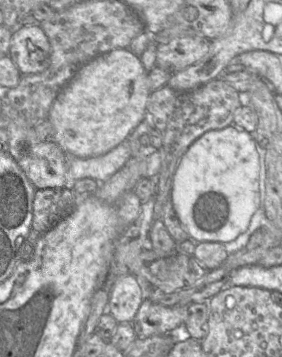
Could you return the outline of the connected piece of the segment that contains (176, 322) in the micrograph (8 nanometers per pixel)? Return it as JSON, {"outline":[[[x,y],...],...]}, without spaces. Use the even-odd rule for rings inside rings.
{"outline":[[[146,297],[133,321],[132,325],[137,337],[169,335],[183,329],[186,319],[186,307],[165,307],[152,302]]]}

